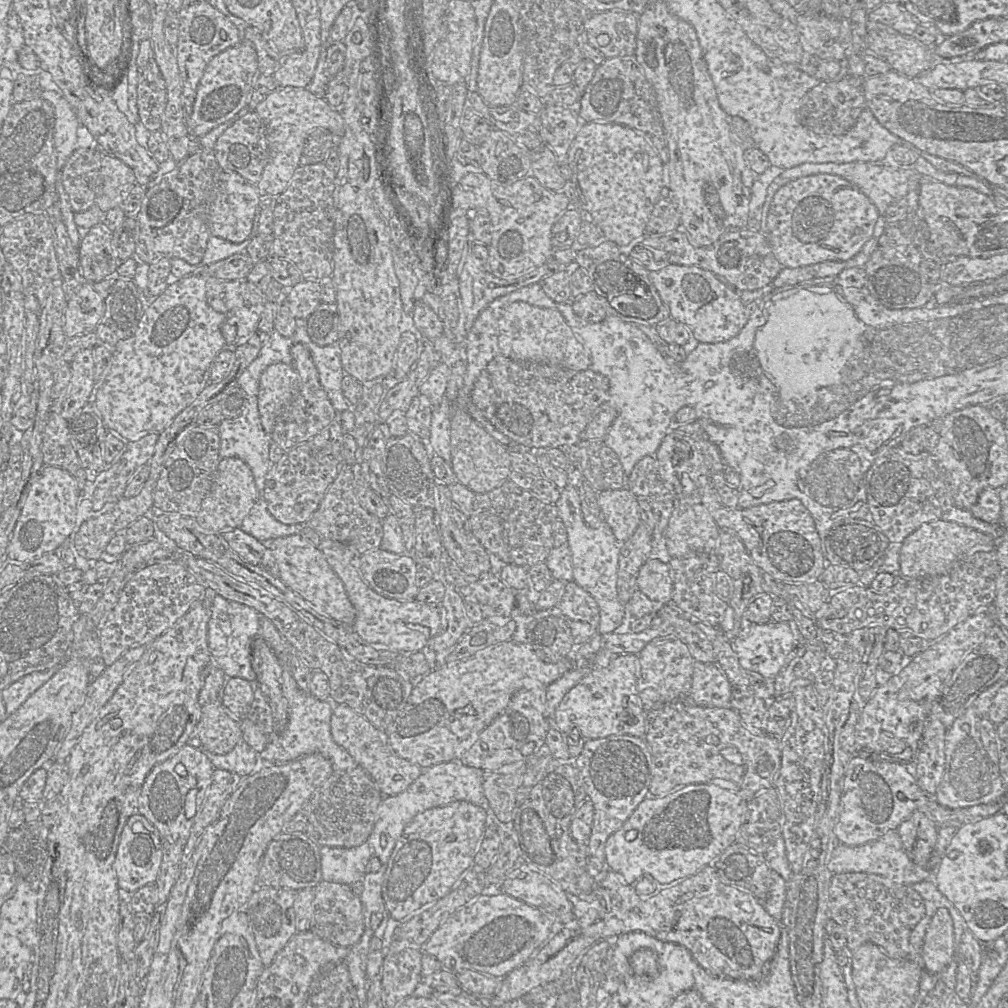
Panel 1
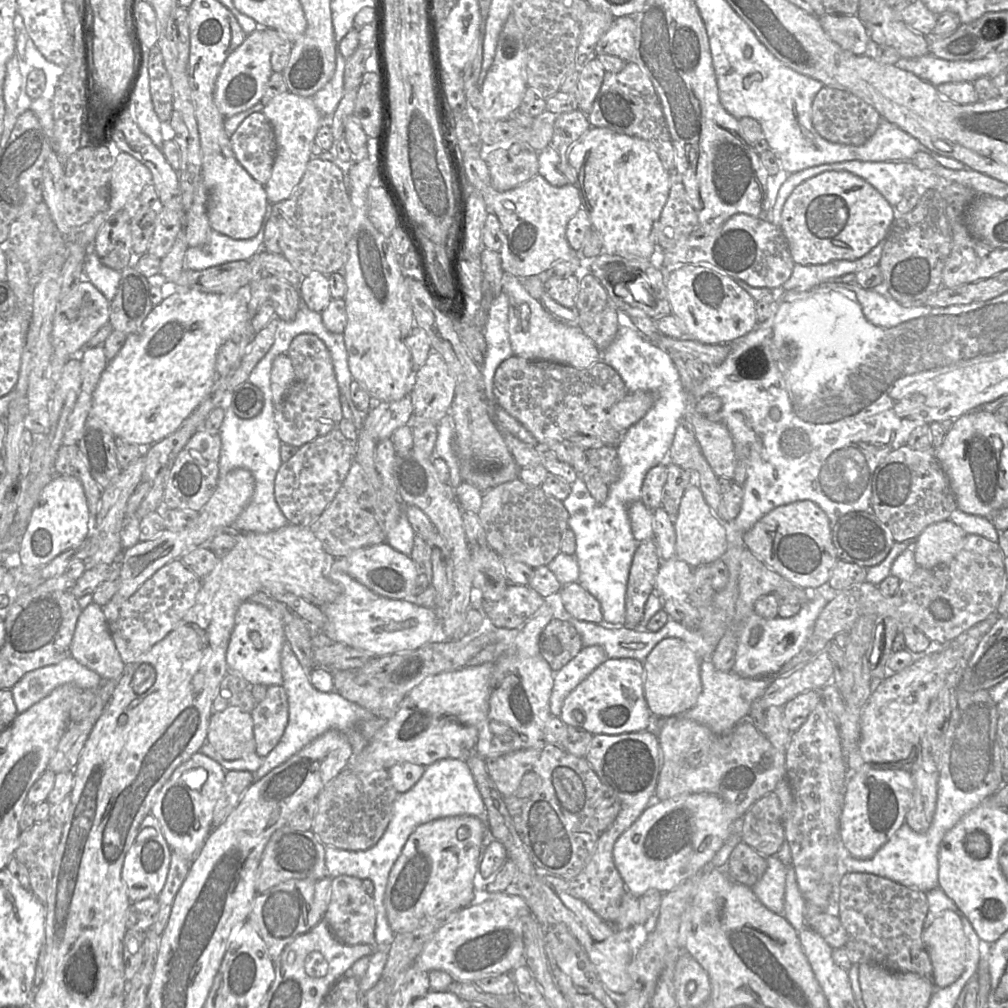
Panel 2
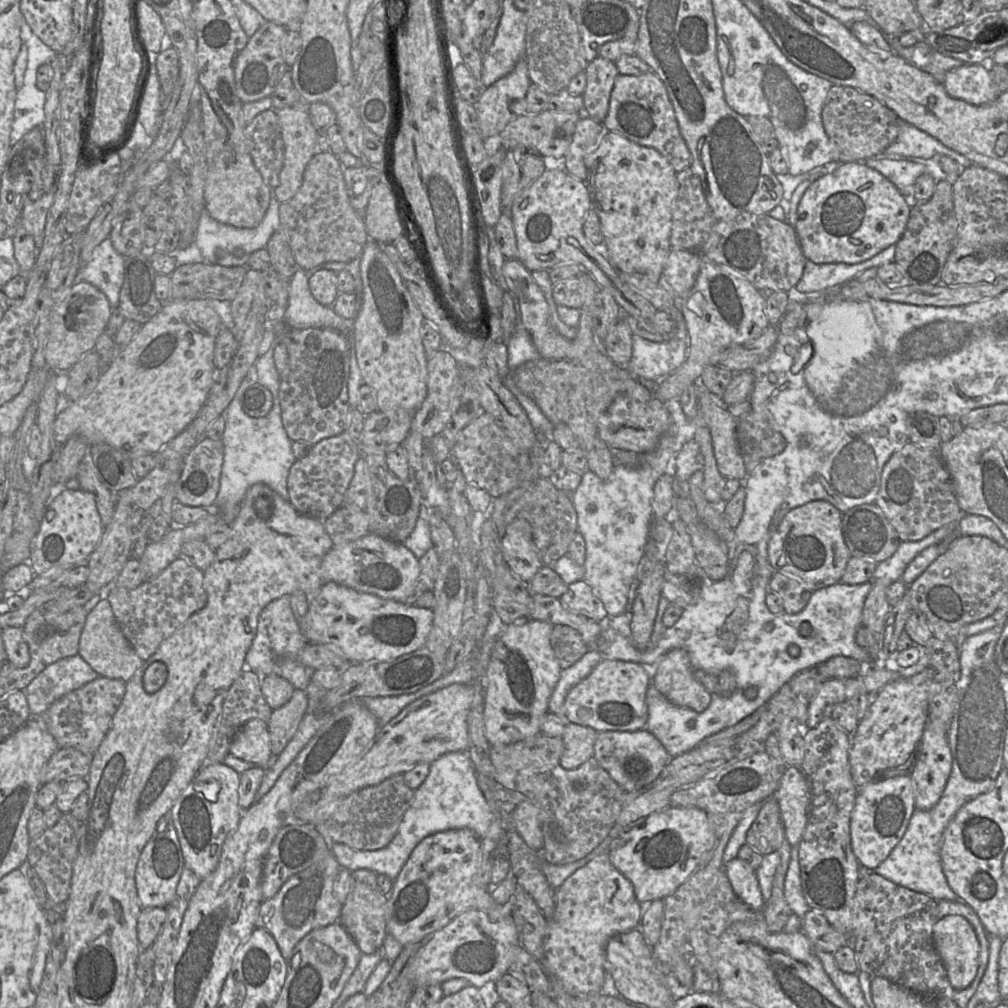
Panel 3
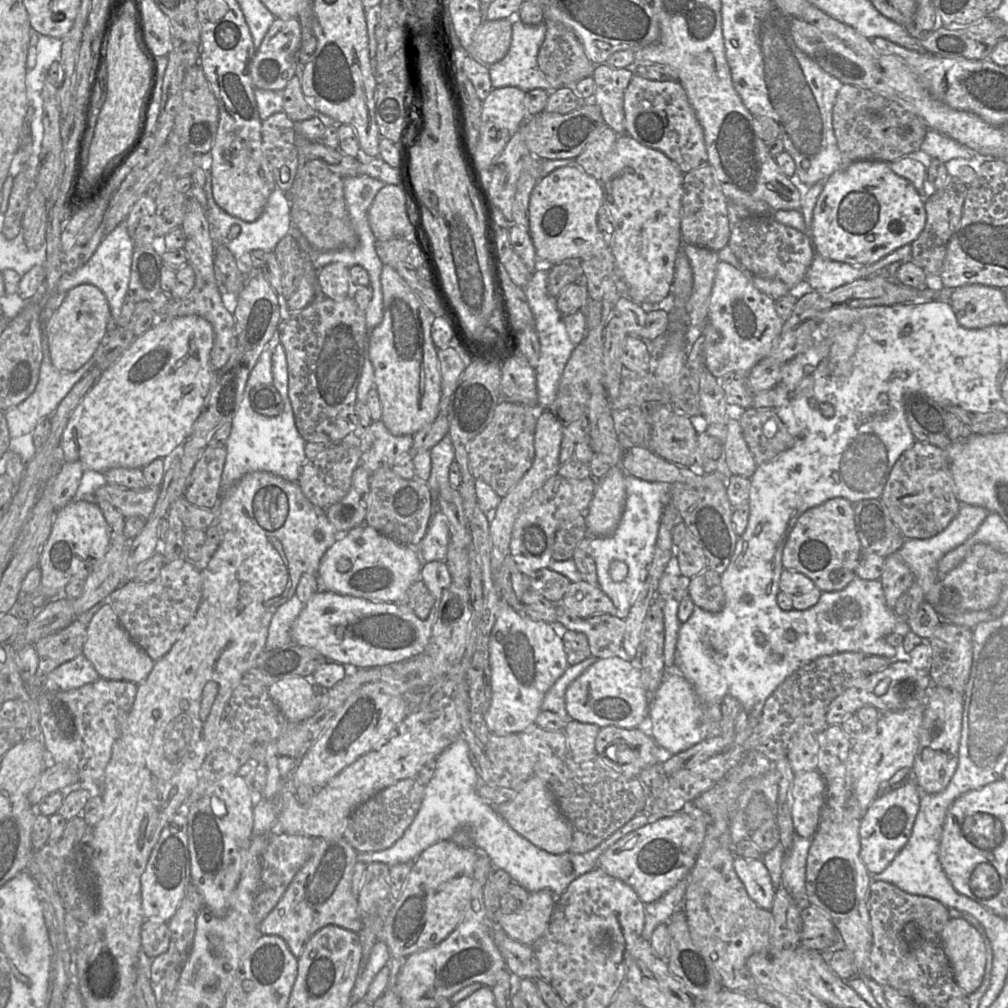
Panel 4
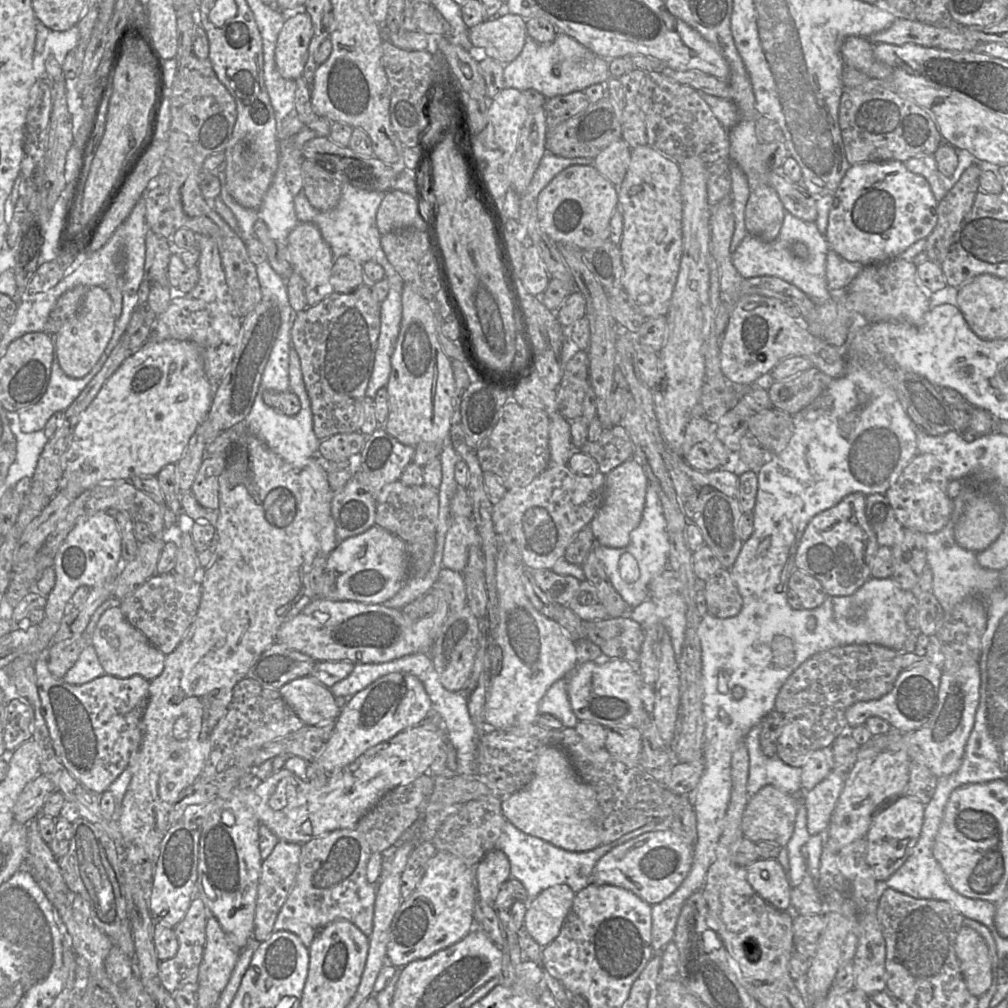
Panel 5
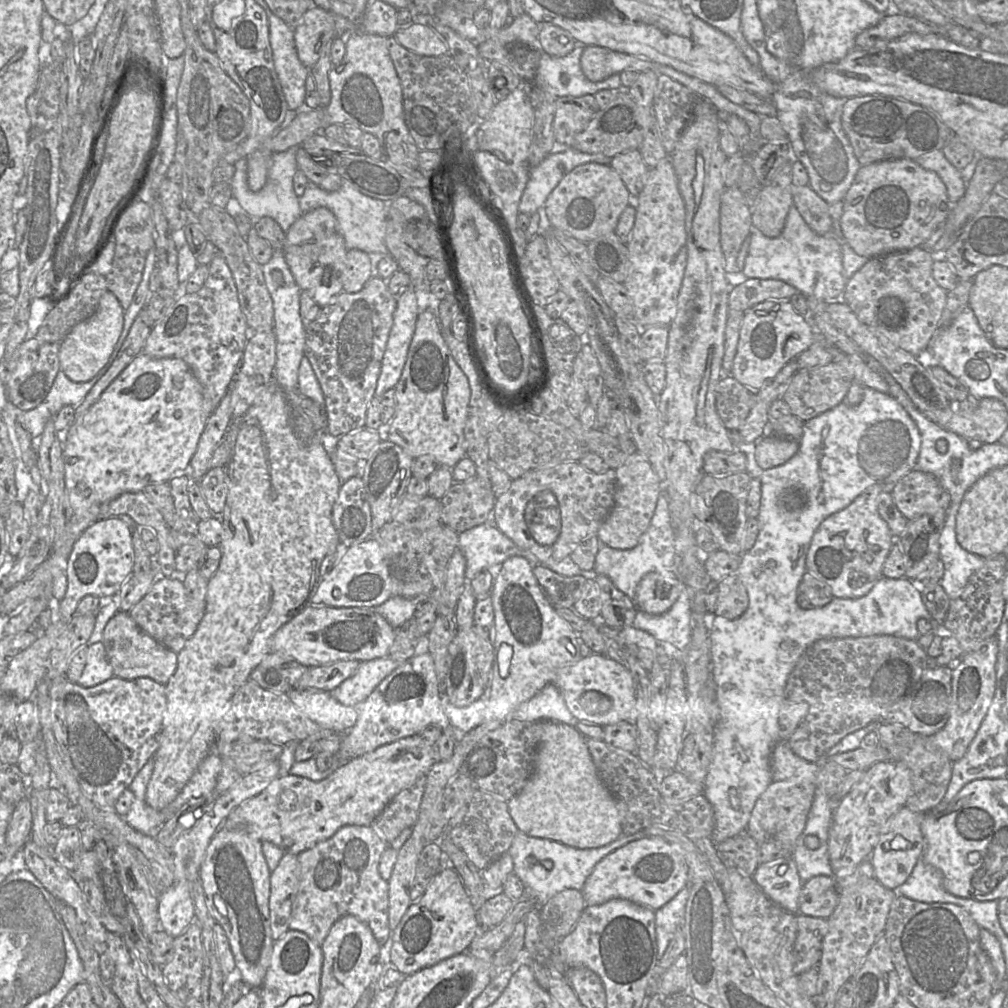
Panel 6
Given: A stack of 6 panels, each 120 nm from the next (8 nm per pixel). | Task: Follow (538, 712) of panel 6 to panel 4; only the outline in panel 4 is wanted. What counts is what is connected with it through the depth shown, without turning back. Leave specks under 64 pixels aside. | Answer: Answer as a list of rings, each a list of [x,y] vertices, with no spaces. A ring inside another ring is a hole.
[[[590,656],[576,665],[569,665],[564,673],[550,686],[545,693],[541,702],[541,710],[555,712],[564,720],[564,722],[572,720],[568,716],[565,708],[566,689],[574,679],[582,674],[597,659],[599,658]]]

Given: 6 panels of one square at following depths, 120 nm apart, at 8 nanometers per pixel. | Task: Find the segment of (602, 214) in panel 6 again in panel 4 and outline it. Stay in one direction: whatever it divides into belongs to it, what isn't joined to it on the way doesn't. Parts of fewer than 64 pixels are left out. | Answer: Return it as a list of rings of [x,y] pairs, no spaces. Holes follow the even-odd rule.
[[[579,165],[560,167],[541,178],[534,186],[529,201],[528,233],[538,259],[552,265],[567,259],[598,258],[608,272],[615,269],[620,296],[628,296],[626,283],[620,276],[615,259],[598,229],[598,212],[603,205],[599,181]]]

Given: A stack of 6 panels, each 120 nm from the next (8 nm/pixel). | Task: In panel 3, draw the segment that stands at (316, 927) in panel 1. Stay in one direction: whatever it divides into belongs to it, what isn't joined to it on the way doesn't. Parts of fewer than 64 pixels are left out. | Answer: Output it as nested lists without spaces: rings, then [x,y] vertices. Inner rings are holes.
[[[367,869],[351,872],[352,884],[345,902],[342,904],[339,923],[352,936],[363,954],[382,950],[387,934],[387,901],[377,884],[378,874]]]

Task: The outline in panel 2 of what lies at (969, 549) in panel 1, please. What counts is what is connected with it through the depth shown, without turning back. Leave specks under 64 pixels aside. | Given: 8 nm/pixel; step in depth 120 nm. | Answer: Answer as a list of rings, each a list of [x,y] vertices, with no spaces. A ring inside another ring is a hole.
[[[950,520],[928,526],[912,542],[917,567],[933,568],[949,562],[962,548],[966,536],[967,533]]]

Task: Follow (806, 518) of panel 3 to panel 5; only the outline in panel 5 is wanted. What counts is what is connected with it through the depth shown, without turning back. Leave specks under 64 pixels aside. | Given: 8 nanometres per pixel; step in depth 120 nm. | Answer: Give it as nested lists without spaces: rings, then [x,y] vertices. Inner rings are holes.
[[[859,492],[851,493],[835,506],[816,514],[802,535],[795,556],[795,567],[816,578],[828,596],[852,595],[871,578],[870,563],[880,546],[867,520],[865,508],[866,496]]]

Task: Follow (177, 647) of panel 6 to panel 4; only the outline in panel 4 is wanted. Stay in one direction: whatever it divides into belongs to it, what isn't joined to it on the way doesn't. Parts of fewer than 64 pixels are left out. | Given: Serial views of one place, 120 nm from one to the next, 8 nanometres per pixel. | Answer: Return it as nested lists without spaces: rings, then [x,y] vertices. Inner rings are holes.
[[[189,560],[166,562],[159,575],[150,582],[126,581],[110,594],[112,607],[125,631],[135,644],[154,661],[166,655],[196,613],[202,599],[201,571]]]

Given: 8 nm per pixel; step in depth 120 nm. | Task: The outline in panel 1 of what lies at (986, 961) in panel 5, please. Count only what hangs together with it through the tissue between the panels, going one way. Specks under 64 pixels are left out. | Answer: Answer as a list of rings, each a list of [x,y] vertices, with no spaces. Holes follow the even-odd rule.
[[[940,908],[927,928],[921,950],[922,968],[930,973],[943,971],[955,952],[954,923],[949,911]]]

